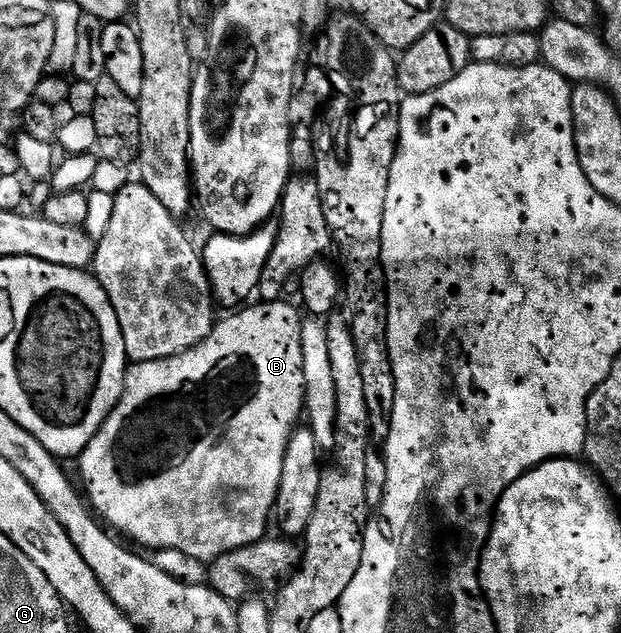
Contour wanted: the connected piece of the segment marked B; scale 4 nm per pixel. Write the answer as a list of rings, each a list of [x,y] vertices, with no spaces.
[[[284,299],[249,304],[233,312],[233,317],[228,317],[225,321],[224,318],[217,320],[212,326],[212,334],[192,349],[179,353],[177,357],[137,361],[129,368],[124,376],[124,390],[119,403],[78,458],[80,477],[84,480],[83,492],[86,497],[88,492],[87,500],[91,508],[117,534],[125,533],[130,540],[137,541],[140,545],[149,545],[152,549],[173,549],[184,557],[193,557],[194,560],[205,563],[211,563],[223,553],[244,548],[266,537],[269,532],[268,525],[270,529],[270,518],[276,507],[278,487],[282,483],[282,459],[286,459],[286,443],[290,441],[292,432],[301,424],[304,413],[304,372],[300,334],[302,316],[300,317],[301,310],[296,310],[294,306],[296,305]]]

